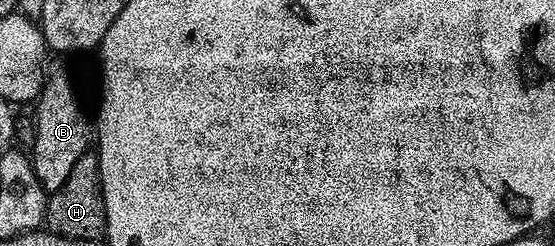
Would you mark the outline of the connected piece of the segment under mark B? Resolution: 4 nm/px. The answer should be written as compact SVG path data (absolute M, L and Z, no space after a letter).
M68 74L49 77L34 109L36 135L32 138L30 149L32 167L44 190L60 190L69 179L74 164L78 164L83 154L89 153L94 138L94 122L84 103L84 90Z

